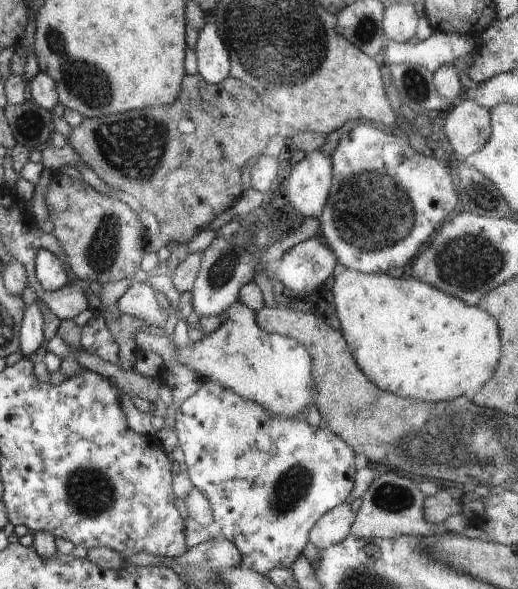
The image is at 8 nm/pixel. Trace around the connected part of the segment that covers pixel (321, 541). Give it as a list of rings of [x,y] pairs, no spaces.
[[[344,501],[323,514],[310,529],[309,541],[319,549],[342,542],[350,533],[355,512],[350,502]]]

